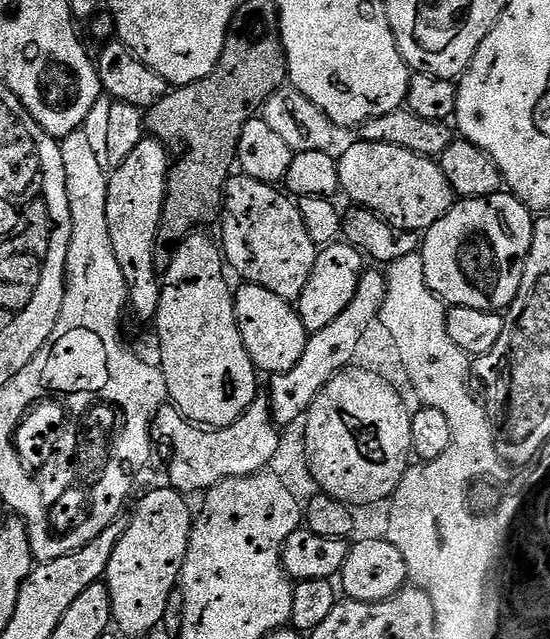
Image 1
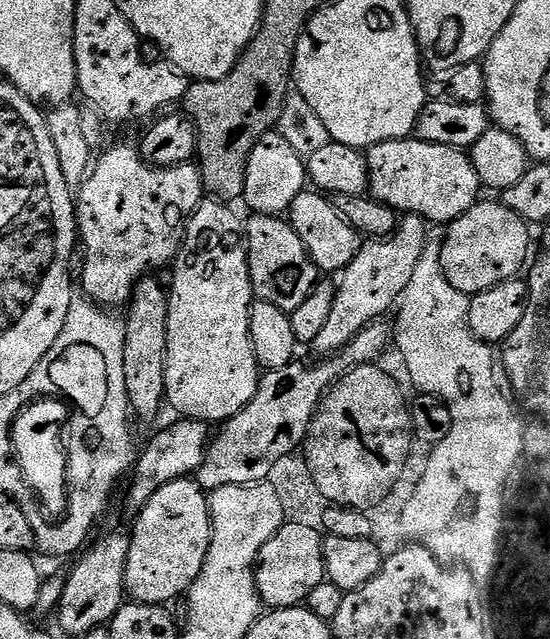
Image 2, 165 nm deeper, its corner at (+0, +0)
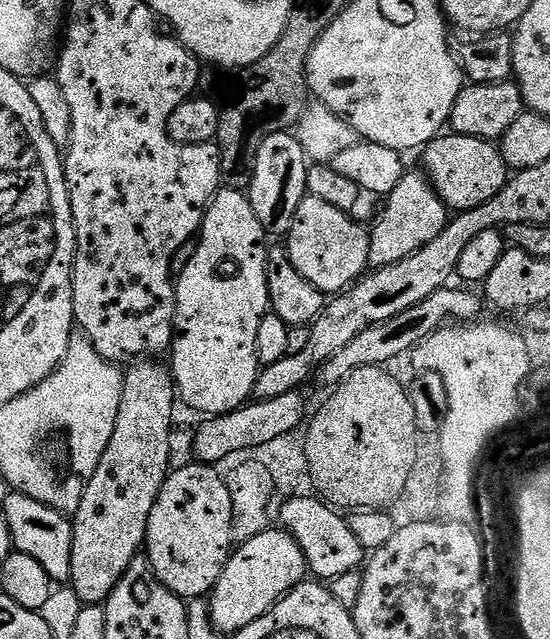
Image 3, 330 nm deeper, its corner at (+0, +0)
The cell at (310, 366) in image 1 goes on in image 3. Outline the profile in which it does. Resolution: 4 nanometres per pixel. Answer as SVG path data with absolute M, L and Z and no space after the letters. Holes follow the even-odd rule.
M412 170L405 171L402 182L398 182L398 186L394 186L394 190L383 201L382 211L371 225L369 265L373 269L385 268L394 266L394 262L402 262L402 258L410 258L410 254L422 250L426 242L434 242L449 219L450 209L440 201L427 175L420 173L419 176Z

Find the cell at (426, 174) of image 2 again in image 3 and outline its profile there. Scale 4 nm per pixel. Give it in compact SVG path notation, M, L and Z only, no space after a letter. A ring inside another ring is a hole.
M441 134L423 149L422 155L424 155L424 164L428 167L426 175L433 190L439 194L440 201L453 213L465 212L474 206L482 206L490 202L490 198L494 198L494 194L498 194L498 190L502 190L510 179L508 164L502 158L499 147L491 140Z

